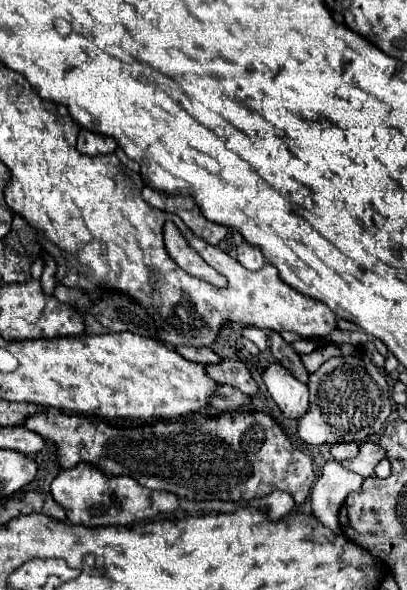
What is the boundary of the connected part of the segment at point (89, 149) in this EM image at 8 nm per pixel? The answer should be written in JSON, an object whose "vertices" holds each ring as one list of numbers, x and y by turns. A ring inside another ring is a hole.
{"vertices":[[79,132,79,140,77,140,77,148,83,154,89,156,97,156,97,154,109,154,115,152,117,142,109,136,99,136,97,132]]}

